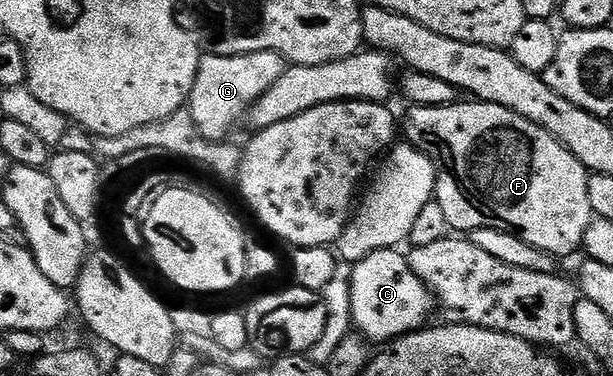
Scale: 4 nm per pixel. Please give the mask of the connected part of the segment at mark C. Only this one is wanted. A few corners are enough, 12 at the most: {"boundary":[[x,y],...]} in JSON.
{"boundary":[[408,255],[352,265],[353,327],[392,342],[430,323],[433,291]]}

